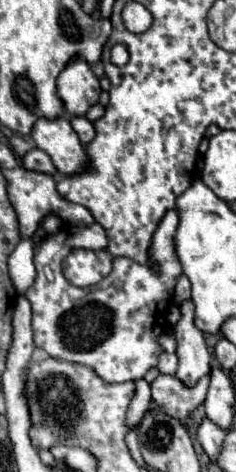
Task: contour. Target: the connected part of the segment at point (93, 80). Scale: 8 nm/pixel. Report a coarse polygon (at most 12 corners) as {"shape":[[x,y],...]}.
{"shape":[[84,59],[56,79],[70,115],[84,115],[100,99],[100,83]]}

